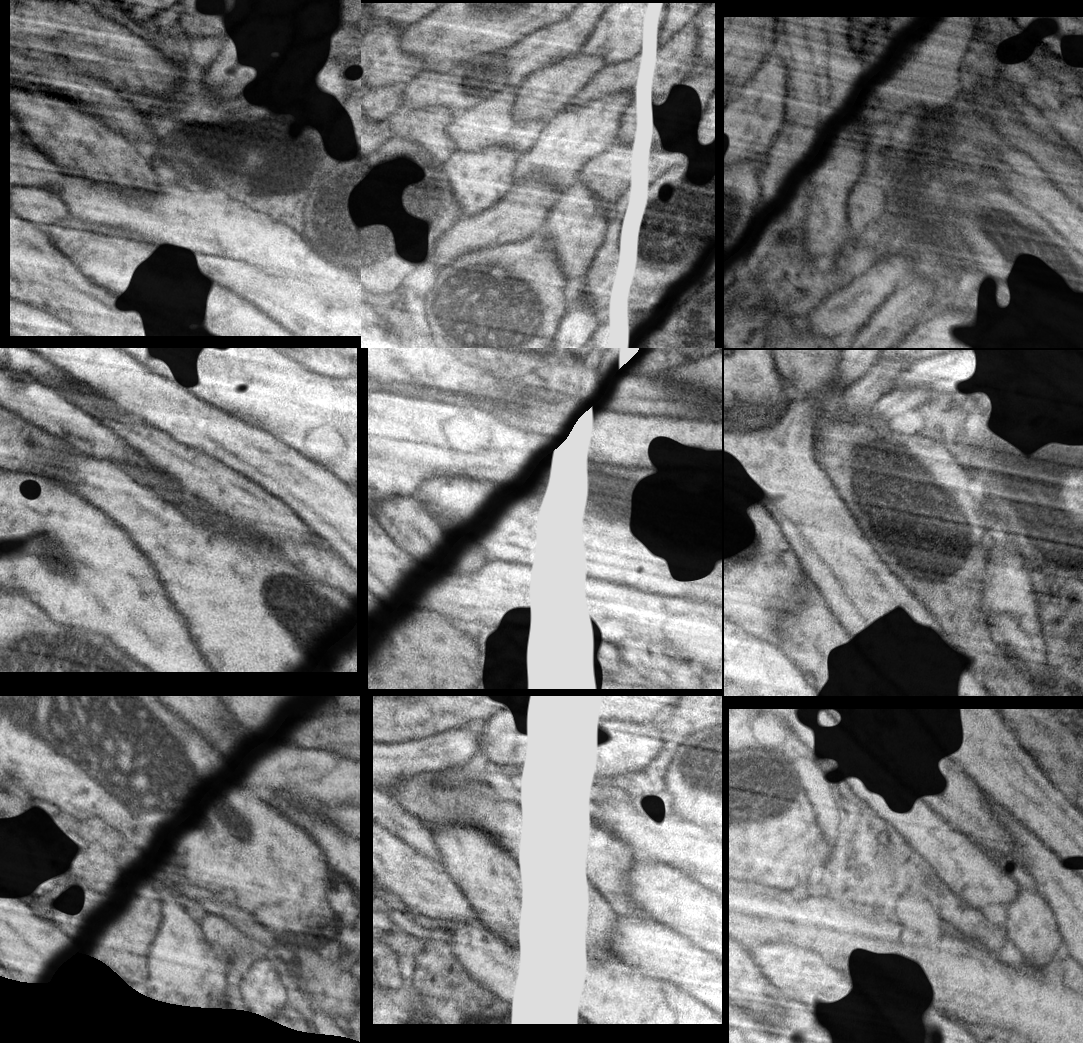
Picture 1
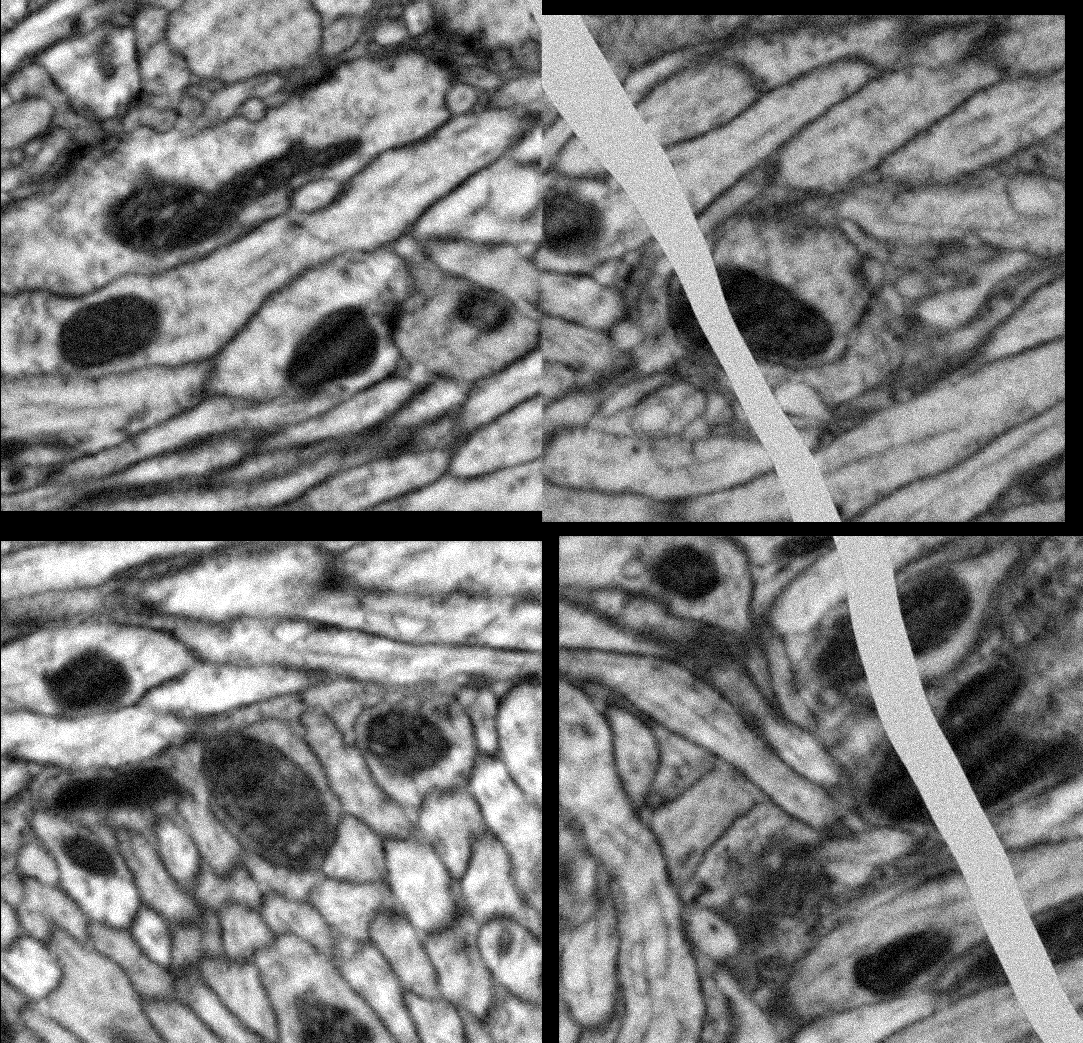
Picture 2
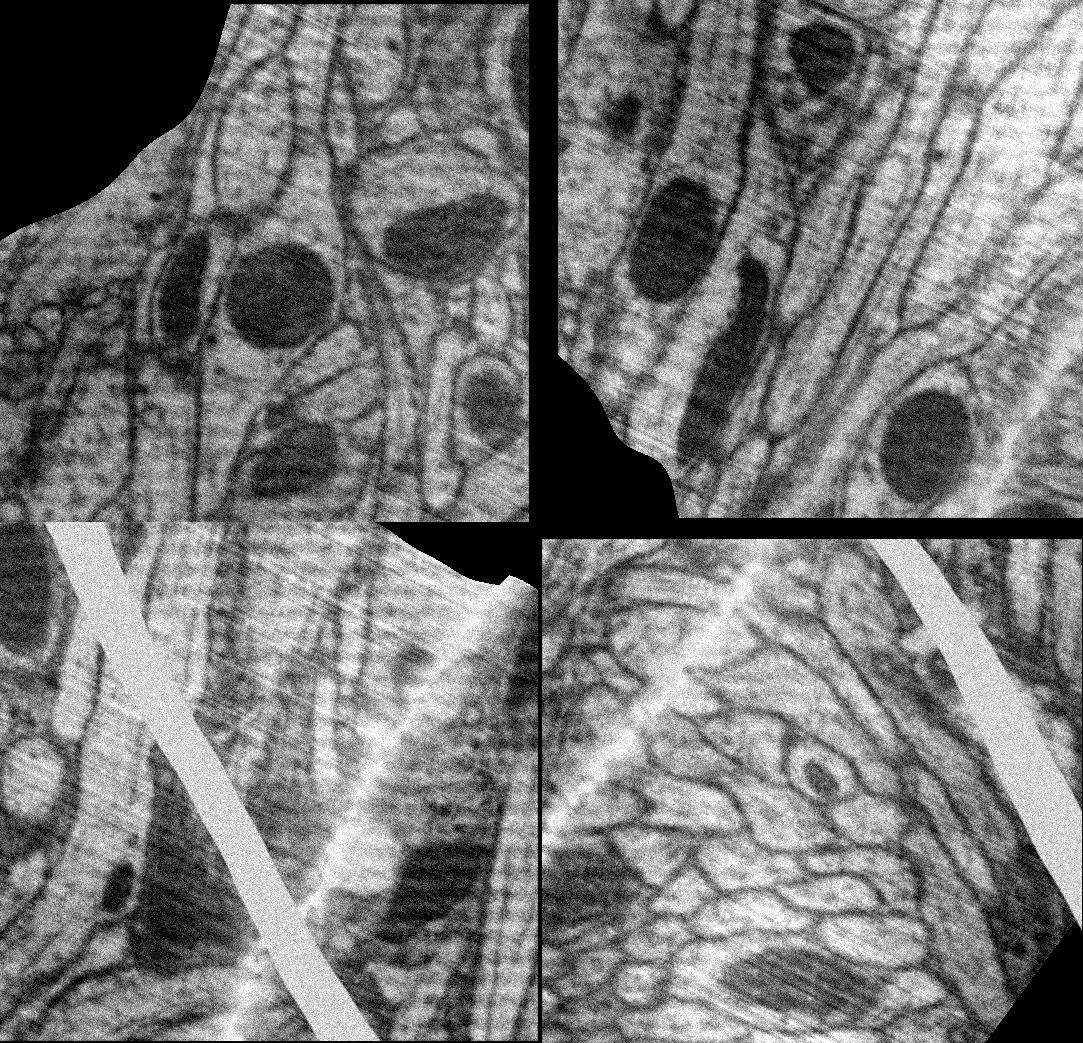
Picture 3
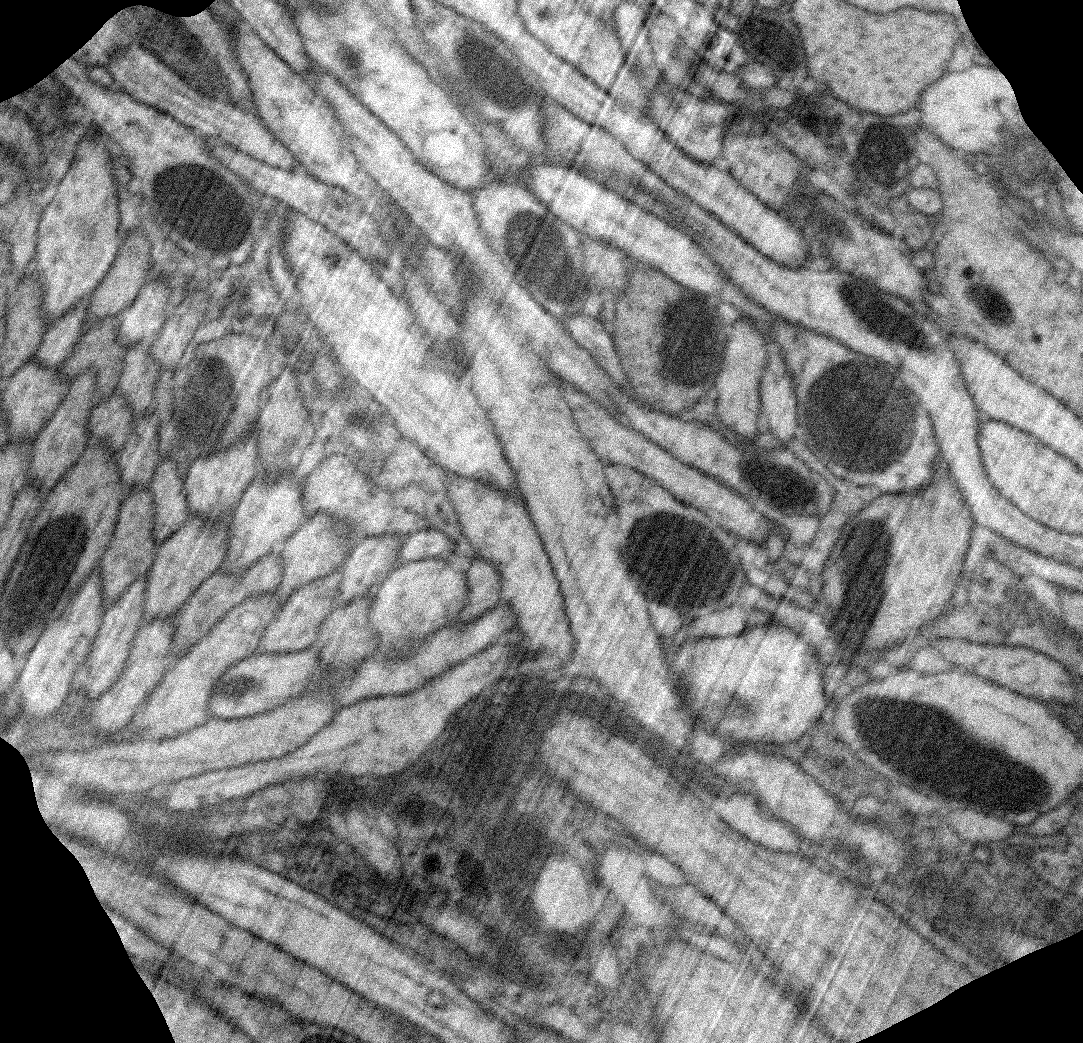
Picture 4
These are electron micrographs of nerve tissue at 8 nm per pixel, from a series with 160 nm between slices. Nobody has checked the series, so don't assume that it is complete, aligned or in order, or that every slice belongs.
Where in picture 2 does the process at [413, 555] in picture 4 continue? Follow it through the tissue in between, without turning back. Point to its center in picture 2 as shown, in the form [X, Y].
[484, 714]

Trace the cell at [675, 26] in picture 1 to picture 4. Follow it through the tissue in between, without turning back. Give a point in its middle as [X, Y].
[112, 712]

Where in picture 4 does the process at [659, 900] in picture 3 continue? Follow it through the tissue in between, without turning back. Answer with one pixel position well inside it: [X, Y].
[166, 485]

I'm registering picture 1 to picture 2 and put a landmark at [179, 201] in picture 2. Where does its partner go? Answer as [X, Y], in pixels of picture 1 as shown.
[114, 748]

